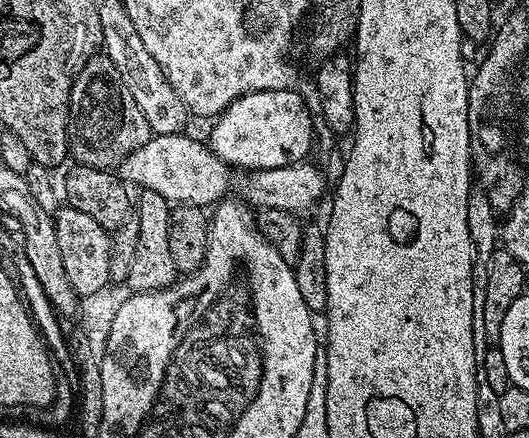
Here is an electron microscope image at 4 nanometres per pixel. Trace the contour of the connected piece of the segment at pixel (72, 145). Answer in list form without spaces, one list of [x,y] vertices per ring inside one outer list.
[[[93,55],[77,73],[70,92],[68,155],[83,166],[113,170],[121,165],[129,154],[138,150],[139,146],[146,144],[150,135],[147,118],[140,112],[139,106],[135,106],[135,98],[131,98],[129,91],[125,89],[125,84],[117,75],[109,55]]]

